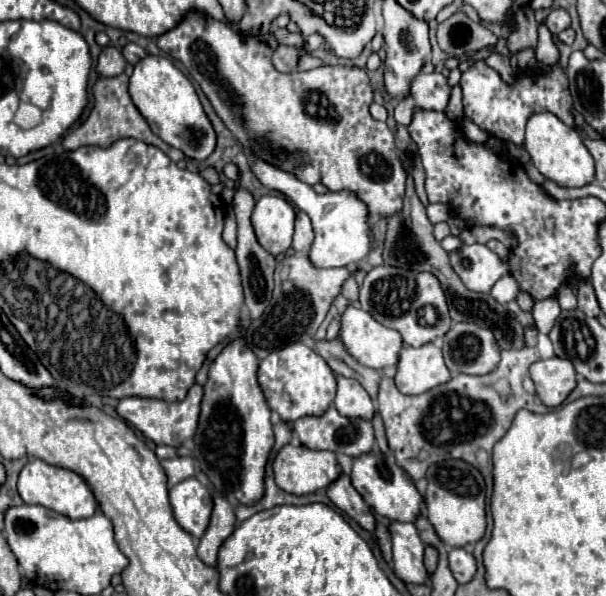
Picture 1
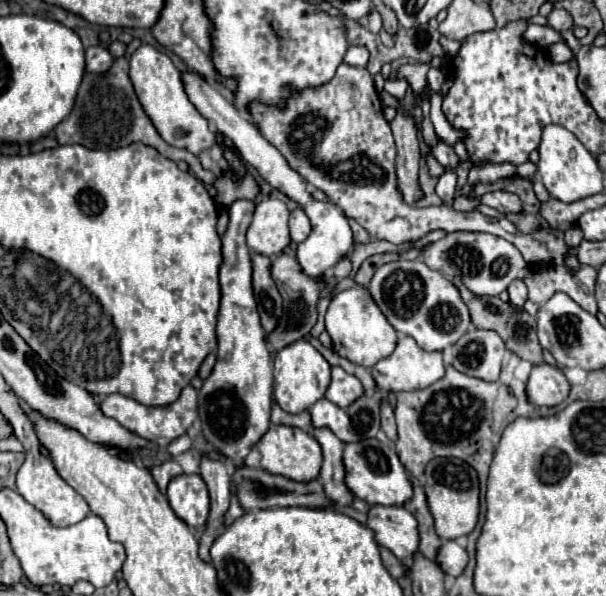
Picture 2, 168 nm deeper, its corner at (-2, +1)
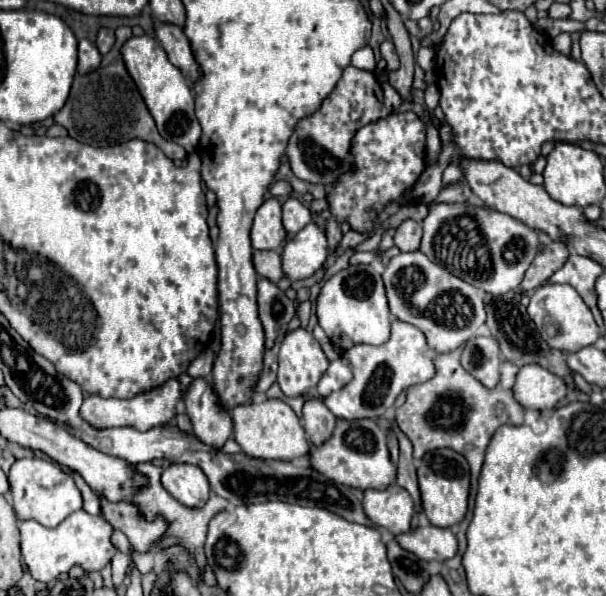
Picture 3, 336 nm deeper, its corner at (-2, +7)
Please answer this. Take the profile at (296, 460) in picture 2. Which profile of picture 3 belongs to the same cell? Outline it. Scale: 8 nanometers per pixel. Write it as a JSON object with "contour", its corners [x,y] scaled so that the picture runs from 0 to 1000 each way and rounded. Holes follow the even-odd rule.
{"contour":[[[437,671],[414,674],[408,681],[391,681],[384,688],[388,705],[388,742],[408,765],[431,772],[487,772],[507,765],[513,758],[513,745],[503,732],[503,721],[490,701],[490,695],[464,671]]]}

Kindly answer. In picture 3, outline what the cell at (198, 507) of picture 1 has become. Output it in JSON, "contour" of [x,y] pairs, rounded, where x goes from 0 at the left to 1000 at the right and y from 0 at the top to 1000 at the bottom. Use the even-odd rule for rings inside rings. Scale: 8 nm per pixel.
{"contour":[[[282,779],[266,799],[269,819],[309,852],[335,852],[345,839],[345,809],[318,779]]]}

